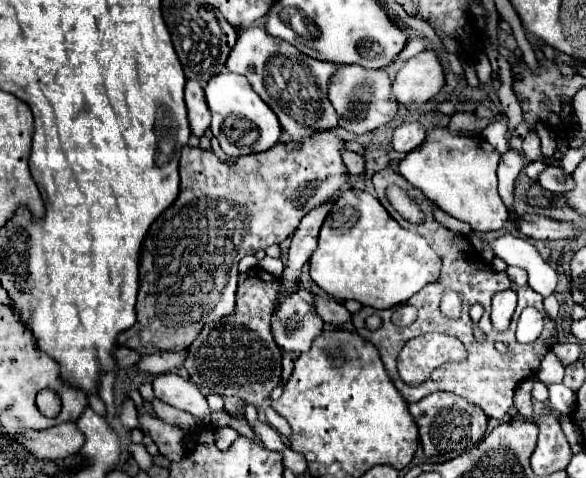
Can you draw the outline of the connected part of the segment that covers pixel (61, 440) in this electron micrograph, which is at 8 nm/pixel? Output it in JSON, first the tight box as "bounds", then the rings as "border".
{"bounds":[17,422,83,460],"border":[[[63,422],[41,432],[25,430],[19,434],[17,442],[21,442],[37,458],[65,460],[67,456],[79,452],[79,446],[83,446],[83,434],[79,434],[75,422]]]}

